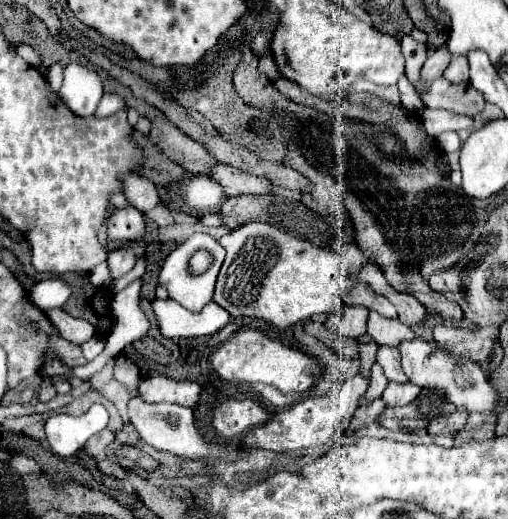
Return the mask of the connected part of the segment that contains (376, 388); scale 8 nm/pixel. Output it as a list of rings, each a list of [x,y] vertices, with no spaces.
[[[375,363],[371,369],[371,379],[369,379],[369,389],[361,399],[361,405],[371,405],[375,399],[379,399],[383,395],[387,387],[387,377],[383,375],[383,369]]]

